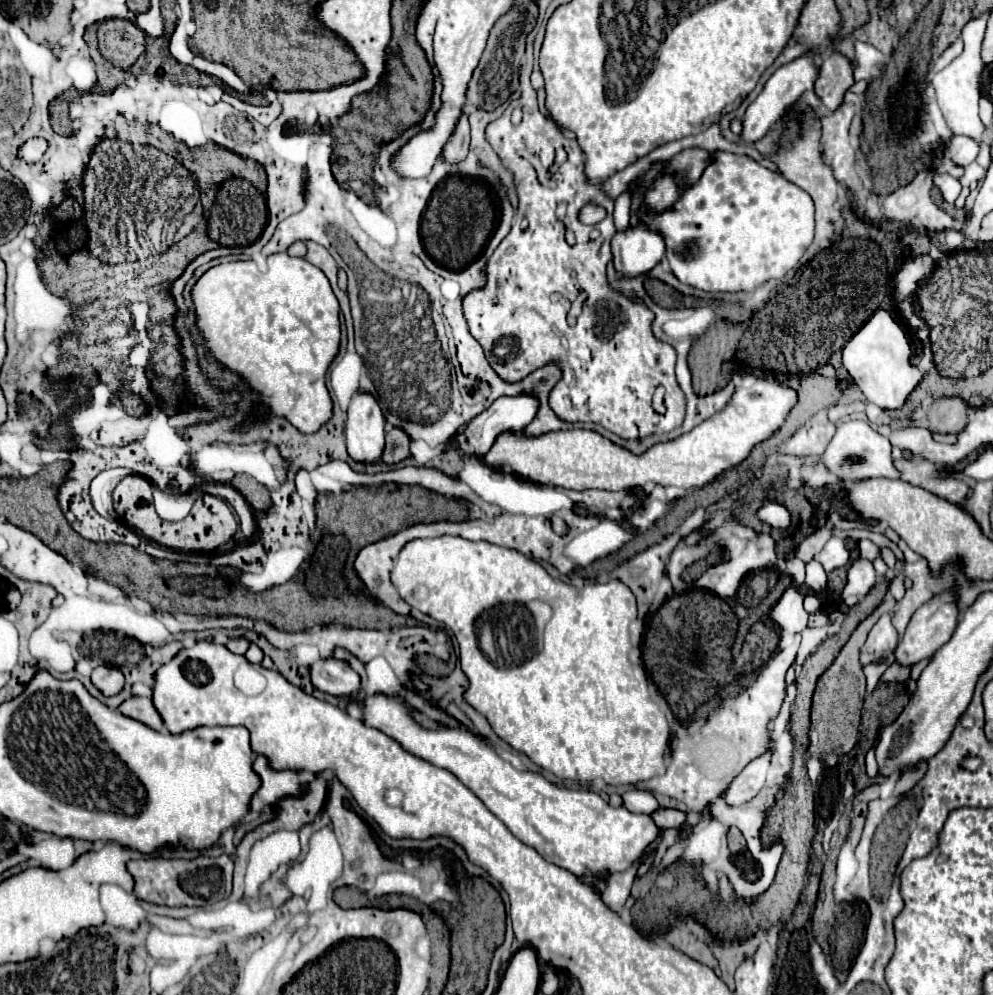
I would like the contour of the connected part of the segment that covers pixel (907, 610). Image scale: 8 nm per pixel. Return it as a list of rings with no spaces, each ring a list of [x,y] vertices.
[[[924,558],[914,562],[914,564],[902,562],[902,572],[912,580],[912,586],[906,590],[904,598],[896,604],[896,610],[892,612],[892,624],[898,630],[898,636],[904,634],[908,620],[920,608],[920,604],[928,602],[936,592],[948,588],[946,584],[938,586],[936,574],[932,574],[932,570]]]

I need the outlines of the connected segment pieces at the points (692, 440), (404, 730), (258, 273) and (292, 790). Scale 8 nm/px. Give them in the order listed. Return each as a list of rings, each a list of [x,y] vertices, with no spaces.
[[[758,378],[756,386],[738,388],[722,412],[710,416],[684,436],[672,442],[656,444],[640,456],[634,456],[628,450],[612,444],[598,432],[568,430],[548,432],[548,436],[540,436],[536,440],[528,440],[524,434],[506,432],[500,436],[500,440],[496,440],[484,460],[490,466],[508,464],[512,472],[534,482],[572,490],[626,490],[660,484],[665,488],[668,502],[673,502],[714,482],[722,472],[740,466],[758,444],[782,428],[796,400],[798,394],[794,388],[784,386],[774,378]]]
[[[378,694],[378,698],[364,698],[360,706],[362,706],[360,708],[362,722],[366,726],[378,728],[384,734],[392,736],[404,750],[412,752],[414,756],[420,756],[440,768],[452,770],[462,784],[468,784],[468,788],[472,788],[472,792],[476,792],[476,796],[480,796],[480,800],[484,800],[486,808],[494,816],[498,816],[518,840],[532,846],[540,856],[544,856],[544,860],[548,860],[548,862],[552,862],[552,864],[556,864],[576,876],[584,876],[584,874],[590,876],[590,874],[600,874],[600,872],[608,872],[608,874],[624,872],[628,866],[632,866],[642,856],[646,846],[658,834],[658,828],[656,828],[650,814],[634,814],[634,812],[626,810],[624,806],[614,808],[594,792],[560,788],[560,786],[548,782],[542,774],[528,772],[528,770],[516,770],[510,762],[502,760],[494,752],[494,748],[490,748],[484,742],[484,738],[480,734],[476,734],[464,726],[440,726],[438,730],[422,726],[420,722],[414,720],[412,708],[402,696]]]
[[[272,254],[266,258],[266,262],[260,266],[254,260],[240,260],[240,262],[228,262],[228,264],[220,264],[216,268],[210,268],[194,286],[192,292],[192,300],[194,300],[194,308],[196,308],[196,318],[198,318],[198,326],[202,330],[202,336],[208,344],[208,350],[212,352],[212,356],[222,362],[226,368],[230,368],[232,372],[238,372],[246,382],[250,382],[250,386],[254,390],[260,390],[262,400],[266,406],[270,406],[270,410],[276,416],[284,416],[288,422],[292,422],[300,432],[310,434],[316,432],[326,420],[330,420],[332,416],[332,400],[330,394],[326,390],[326,370],[332,362],[332,358],[338,352],[338,344],[340,344],[340,306],[336,296],[332,294],[332,288],[328,284],[328,278],[324,276],[324,272],[320,272],[316,266],[312,266],[308,260],[304,258],[294,258],[290,254]]]
[[[262,754],[254,756],[254,768],[262,778],[262,786],[260,792],[256,792],[256,796],[252,798],[252,810],[260,812],[266,806],[274,806],[282,798],[302,798],[308,792],[306,784],[298,778],[298,770],[274,770],[268,758]]]

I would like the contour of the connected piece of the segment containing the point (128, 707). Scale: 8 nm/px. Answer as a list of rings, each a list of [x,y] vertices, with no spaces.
[[[132,696],[128,698],[120,708],[118,708],[124,716],[130,716],[134,720],[140,720],[144,724],[148,724],[154,730],[164,730],[164,722],[162,716],[158,714],[158,710],[154,708],[150,698],[140,698],[140,696]]]

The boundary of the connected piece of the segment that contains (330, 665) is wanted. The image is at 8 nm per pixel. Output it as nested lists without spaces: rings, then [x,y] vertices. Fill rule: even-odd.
[[[334,658],[316,662],[310,666],[312,684],[330,696],[350,696],[360,692],[360,676],[350,668],[348,662]]]

